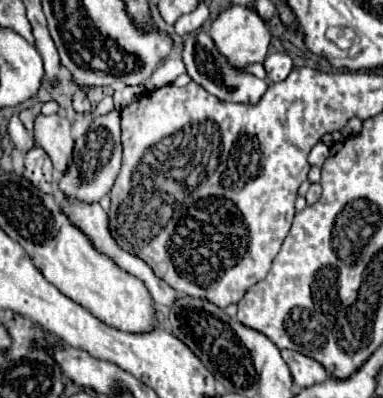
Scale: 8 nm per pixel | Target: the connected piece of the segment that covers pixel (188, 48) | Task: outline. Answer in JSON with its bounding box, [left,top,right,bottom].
[182,32,268,104]

